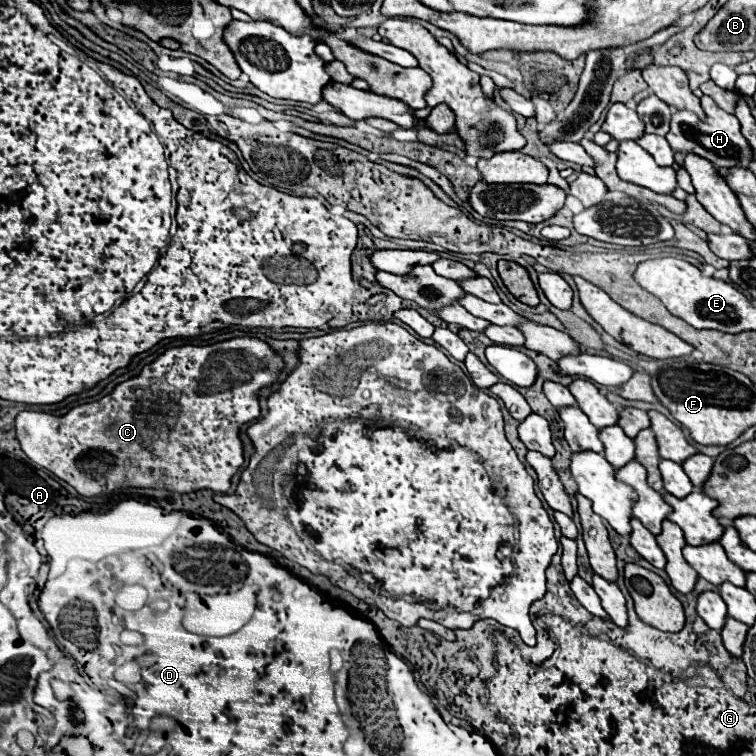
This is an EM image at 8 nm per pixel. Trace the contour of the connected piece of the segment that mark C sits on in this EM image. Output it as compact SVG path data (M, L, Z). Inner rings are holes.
M248 334L206 346L174 346L146 364L138 376L114 386L102 400L78 404L64 416L22 410L16 416L16 440L32 462L66 480L82 496L104 496L124 488L156 488L176 494L208 488L216 494L224 494L244 464L244 442L236 444L232 436L228 442L228 426L232 428L232 418L236 420L236 416L252 420L260 416L258 394L262 388L270 388L284 368L286 362L278 350Z

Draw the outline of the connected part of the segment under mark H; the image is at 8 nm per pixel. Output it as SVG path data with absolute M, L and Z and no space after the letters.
M708 96L700 98L702 108L708 116L706 122L698 120L696 114L692 112L674 112L672 114L672 124L670 124L670 132L666 136L668 144L672 146L674 152L694 152L698 156L706 156L716 168L734 168L734 166L742 166L746 168L754 158L752 158L752 148L748 144L748 140L742 136L742 126L738 122L736 116L732 116L730 112L724 112L716 106L716 102L712 102Z

